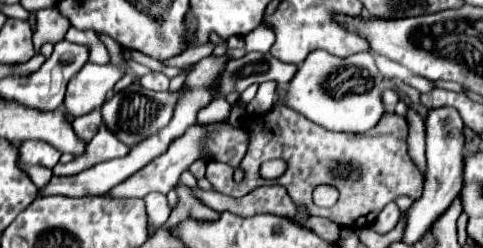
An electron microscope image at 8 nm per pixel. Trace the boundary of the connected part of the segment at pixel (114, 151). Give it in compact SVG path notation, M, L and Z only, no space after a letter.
M102 123L98 133L94 135L94 139L88 143L86 153L82 157L76 157L74 161L70 161L66 165L58 163L52 171L54 171L54 175L76 175L84 169L94 167L96 163L124 157L128 151L130 151L130 147L126 147L122 141L118 141L118 137L114 137L114 133L110 133L110 129Z

